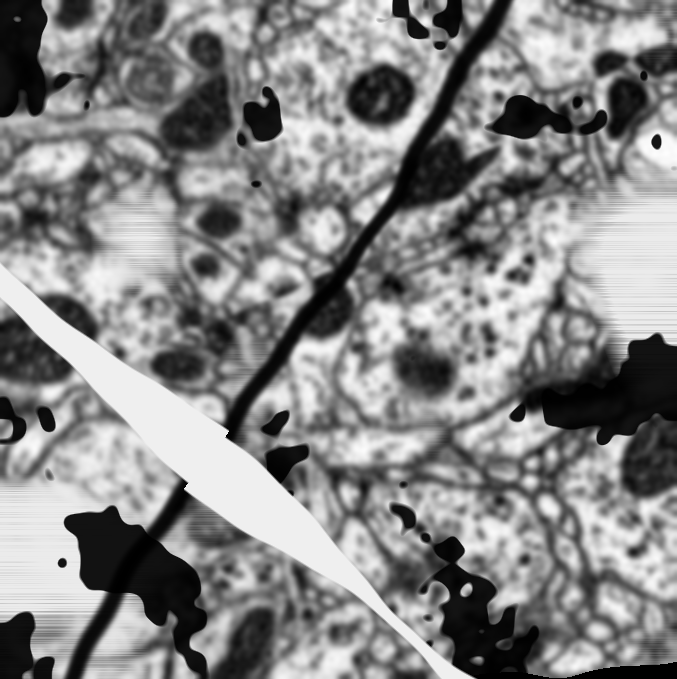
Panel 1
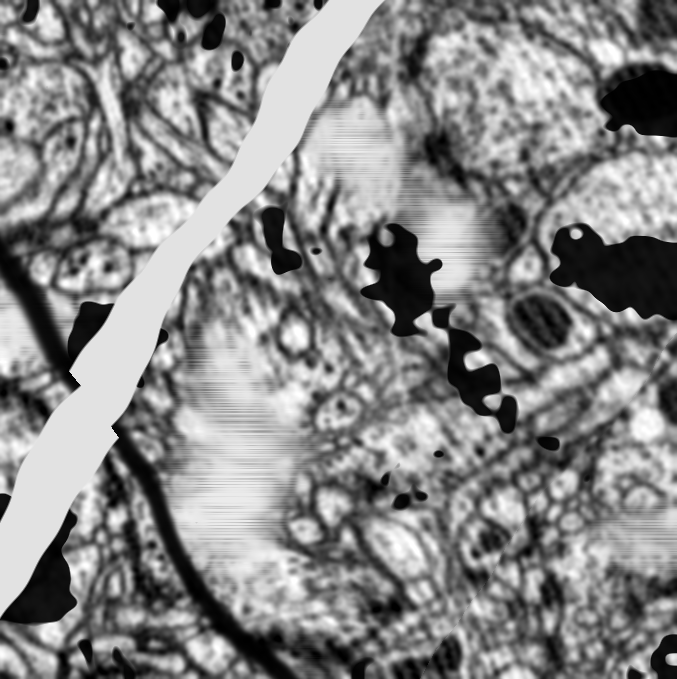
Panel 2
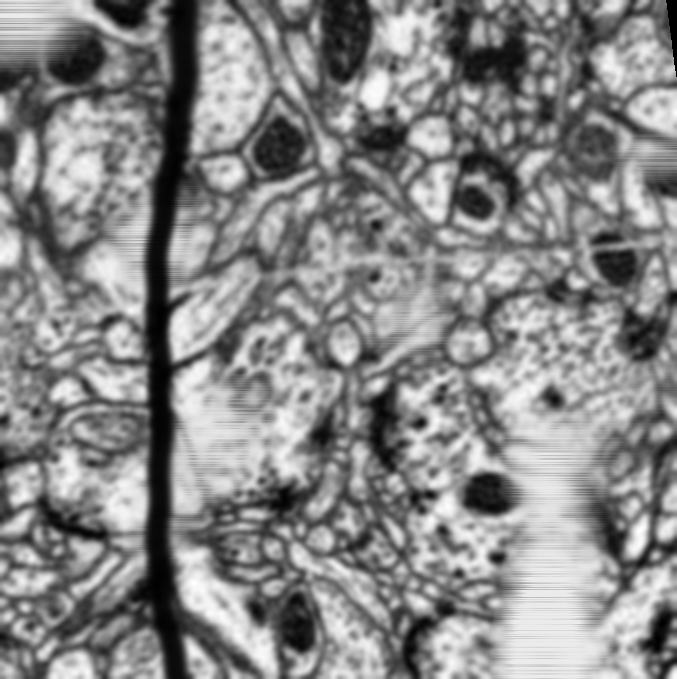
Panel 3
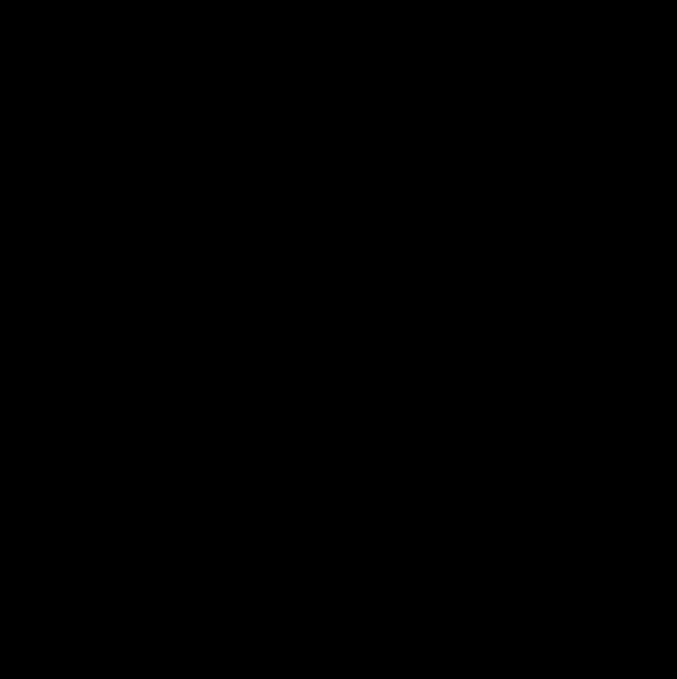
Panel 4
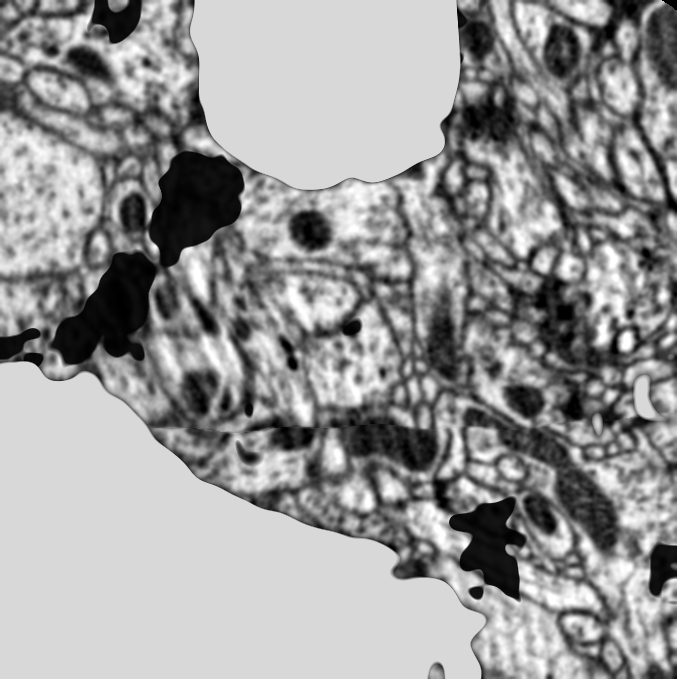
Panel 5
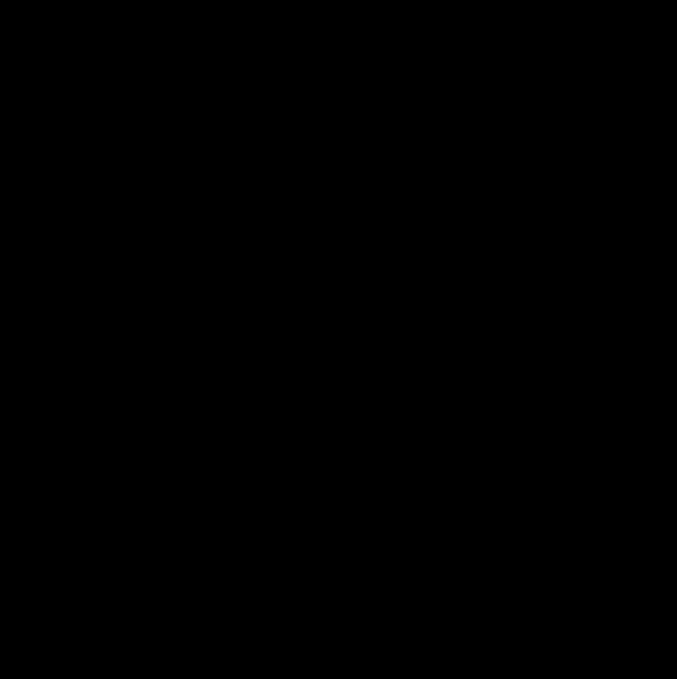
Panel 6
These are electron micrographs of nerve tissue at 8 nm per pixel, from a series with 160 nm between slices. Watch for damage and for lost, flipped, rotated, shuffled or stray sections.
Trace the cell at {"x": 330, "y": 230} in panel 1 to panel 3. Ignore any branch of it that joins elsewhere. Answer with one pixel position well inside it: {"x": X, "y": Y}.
{"x": 469, "y": 343}

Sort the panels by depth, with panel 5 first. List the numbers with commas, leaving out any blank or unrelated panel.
5, 2, 3, 1

